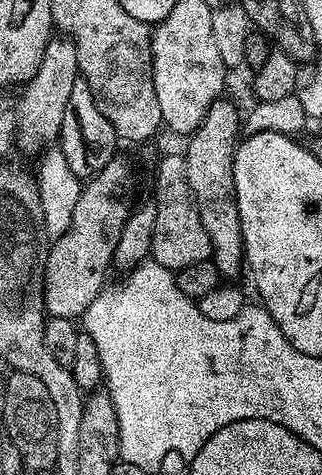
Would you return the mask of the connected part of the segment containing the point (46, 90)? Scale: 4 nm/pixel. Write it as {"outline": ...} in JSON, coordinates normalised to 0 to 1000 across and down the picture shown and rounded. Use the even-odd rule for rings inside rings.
{"outline":[[[202,69],[171,72],[149,86],[137,128],[112,154],[65,185],[68,211],[53,211],[56,238],[53,282],[62,301],[87,316],[106,318],[127,301],[155,301],[183,291],[193,280],[199,229],[211,221],[211,202],[224,198],[224,179],[248,171],[242,131],[236,128],[236,95]]]}

